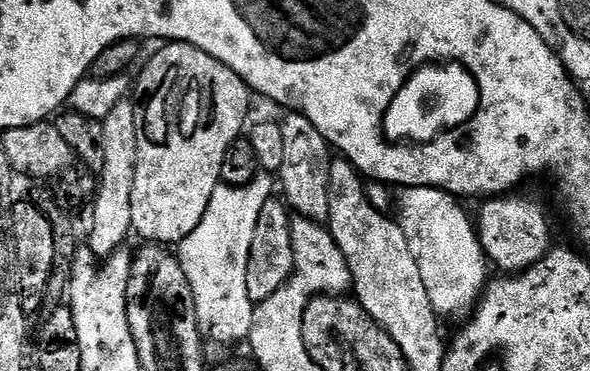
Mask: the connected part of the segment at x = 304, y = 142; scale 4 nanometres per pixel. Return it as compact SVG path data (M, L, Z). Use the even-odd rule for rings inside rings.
M297 114L287 115L287 120L281 121L284 134L284 166L280 173L280 192L285 203L297 215L315 220L316 223L325 225L330 218L330 161L332 149L326 140L308 122L308 118Z

